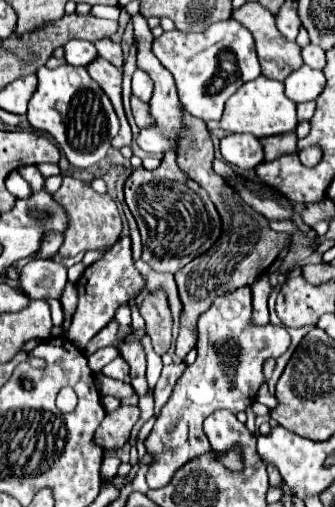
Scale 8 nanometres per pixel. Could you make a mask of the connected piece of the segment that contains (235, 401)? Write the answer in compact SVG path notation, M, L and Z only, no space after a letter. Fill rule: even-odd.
M250 287L236 289L222 297L216 297L212 307L200 315L198 323L198 359L186 367L184 375L174 385L168 403L162 407L156 425L144 441L146 451L152 455L146 481L150 489L166 485L176 469L188 463L192 457L212 453L212 447L202 431L202 421L216 409L228 409L232 413L244 411L256 399L260 385L264 383L262 363L268 357L280 357L290 347L290 335L284 327L250 325L252 291Z

